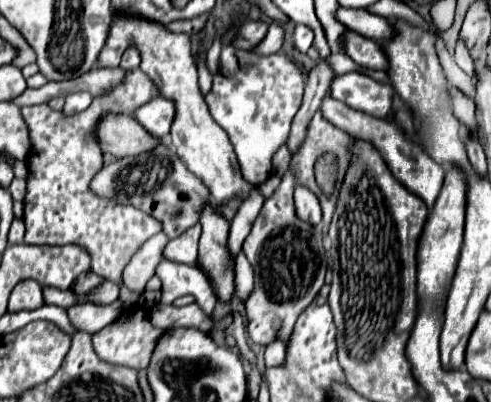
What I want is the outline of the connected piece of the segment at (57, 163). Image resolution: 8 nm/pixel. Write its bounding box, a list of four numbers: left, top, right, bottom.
[21,69,163,303]

